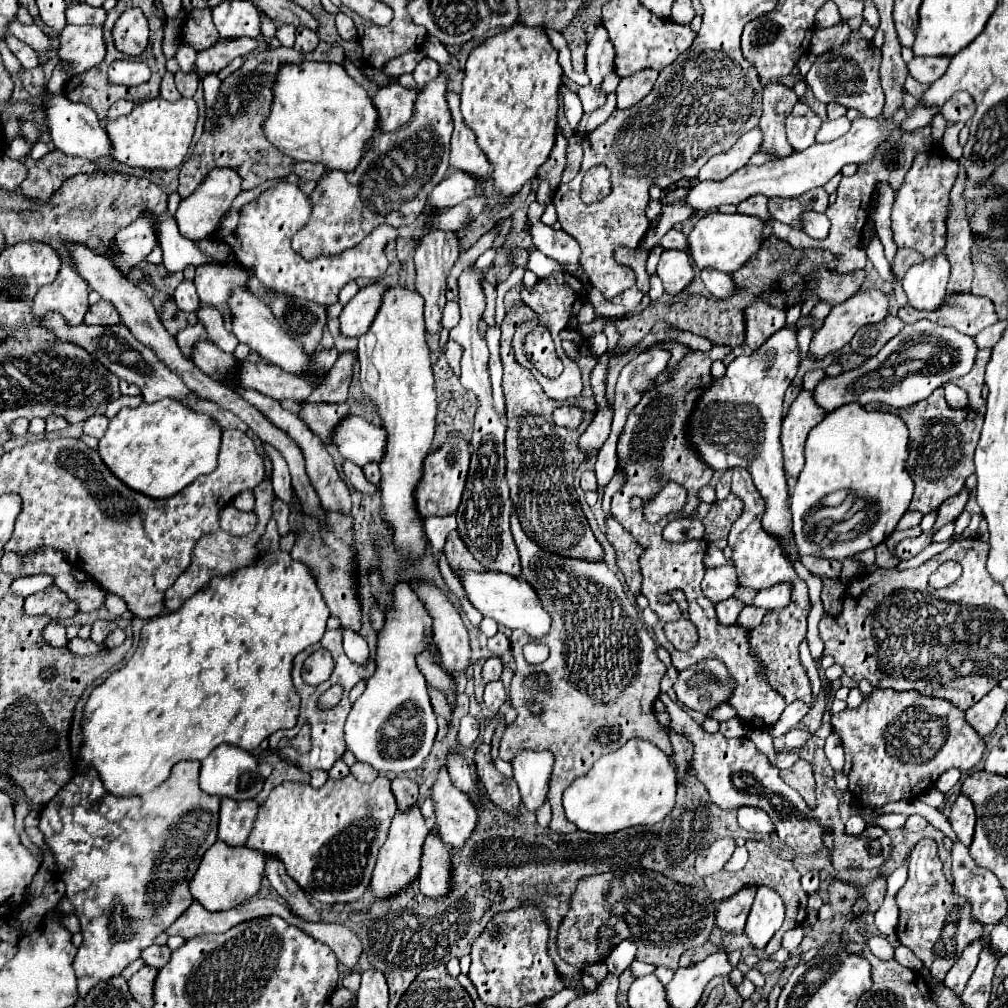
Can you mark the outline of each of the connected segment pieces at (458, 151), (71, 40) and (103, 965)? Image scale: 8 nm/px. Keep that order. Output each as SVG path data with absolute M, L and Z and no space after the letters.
M447 91L447 103L449 103L453 123L455 123L455 131L453 131L453 139L451 139L451 167L479 177L481 187L483 187L483 181L489 177L491 163L487 161L487 157L483 157L483 151L479 149L479 145L475 141L475 133L471 133L471 129L467 129L463 117L461 117L459 93Z
M67 25L61 31L59 59L69 63L73 75L85 73L103 61L107 53L101 25Z
M179 761L173 765L171 769L171 777L167 777L167 781L163 781L163 785L157 785L155 789L151 789L149 793L145 795L139 795L139 797L115 797L111 793L107 793L107 789L103 789L103 781L99 779L99 773L95 773L95 769L87 767L87 771L79 771L73 775L73 779L63 787L59 789L59 793L55 795L55 799L51 799L41 815L39 815L39 829L41 833L45 835L45 843L57 863L57 873L55 877L61 879L65 883L65 897L73 903L75 907L75 915L79 919L79 925L81 925L81 933L83 933L83 943L75 955L75 961L73 961L73 969L75 969L75 975L77 975L77 983L79 983L79 995L85 997L87 991L101 981L107 981L115 975L121 975L121 971L133 963L137 957L141 957L141 951L149 945L155 943L155 937L163 931L167 931L167 927L177 921L187 909L189 905L193 903L193 897L191 897L191 891L189 891L189 883L191 883L191 877L195 875L195 869L199 869L199 861L203 859L205 851L217 841L217 823L219 823L219 797L215 795L207 795L201 791L199 787L199 767L201 763L199 761Z

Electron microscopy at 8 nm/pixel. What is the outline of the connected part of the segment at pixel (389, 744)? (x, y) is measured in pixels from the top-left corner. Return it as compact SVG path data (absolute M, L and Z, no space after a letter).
M403 579L395 583L395 601L383 611L385 625L383 631L377 633L375 673L367 679L363 695L353 703L345 723L345 741L347 749L373 769L405 773L423 763L437 735L429 685L417 667L417 655L427 655L427 659L433 661L433 617L427 613L411 583Z

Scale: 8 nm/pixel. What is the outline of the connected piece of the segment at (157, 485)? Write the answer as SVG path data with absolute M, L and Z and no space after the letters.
M175 399L143 403L135 409L121 409L99 441L99 455L105 465L131 489L153 497L167 499L185 489L199 475L217 469L221 445L221 425L207 413L187 407Z

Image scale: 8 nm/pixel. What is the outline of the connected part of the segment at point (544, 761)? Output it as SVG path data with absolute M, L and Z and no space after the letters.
M521 751L513 759L513 773L521 791L521 805L527 811L537 813L537 809L547 801L553 765L555 761L551 751Z

